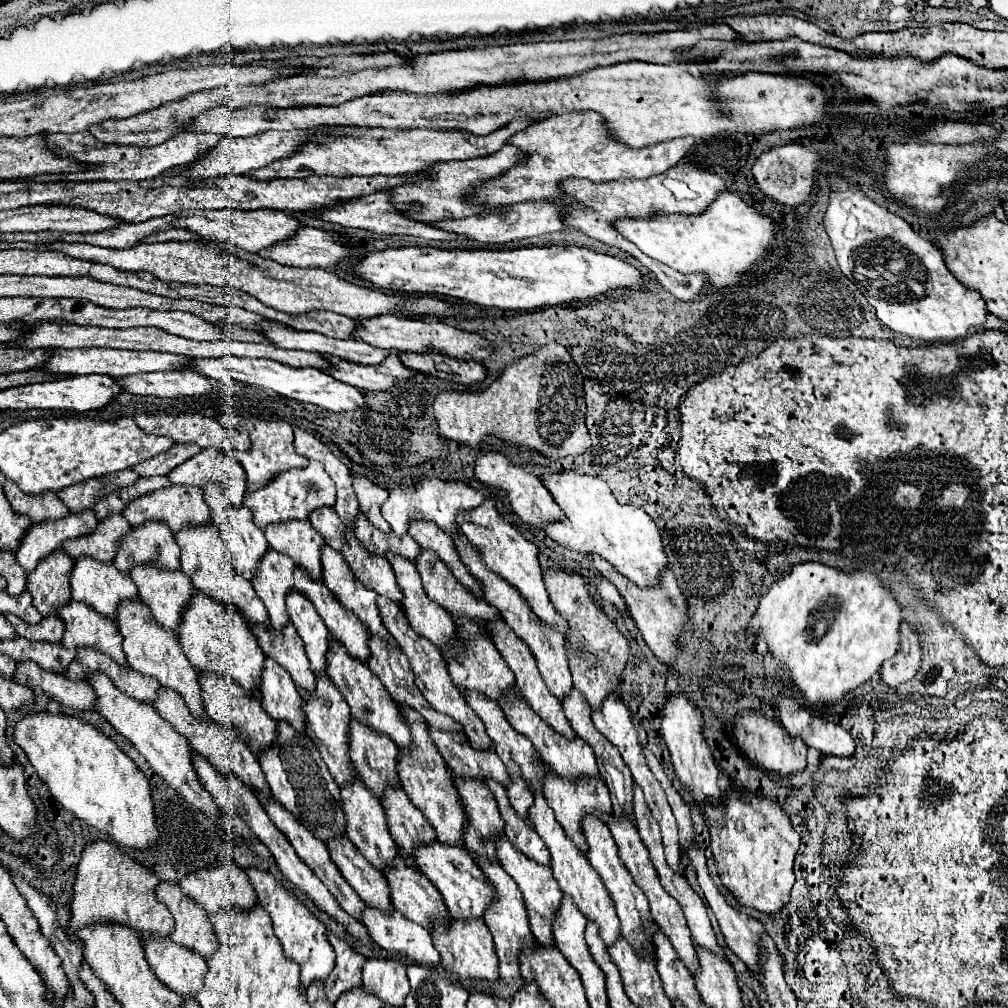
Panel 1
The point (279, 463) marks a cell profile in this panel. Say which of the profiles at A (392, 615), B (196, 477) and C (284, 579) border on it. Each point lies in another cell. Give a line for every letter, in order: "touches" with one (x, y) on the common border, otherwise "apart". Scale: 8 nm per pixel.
A: apart
B: touches (243, 471)
C: apart

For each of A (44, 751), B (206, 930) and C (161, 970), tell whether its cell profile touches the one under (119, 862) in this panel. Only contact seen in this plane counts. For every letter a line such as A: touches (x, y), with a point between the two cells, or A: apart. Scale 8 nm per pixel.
A: touches (114, 842)
B: touches (166, 906)
C: touches (156, 935)

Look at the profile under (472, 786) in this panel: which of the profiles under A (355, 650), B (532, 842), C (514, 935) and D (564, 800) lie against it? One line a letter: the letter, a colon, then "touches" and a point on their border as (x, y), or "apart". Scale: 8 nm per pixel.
A: apart
B: touches (497, 806)
C: touches (484, 858)
D: apart

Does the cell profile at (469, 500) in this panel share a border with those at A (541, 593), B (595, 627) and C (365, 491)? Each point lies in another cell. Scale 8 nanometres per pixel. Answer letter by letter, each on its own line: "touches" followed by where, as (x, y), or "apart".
A: touches (466, 511)
B: apart
C: touches (381, 512)

